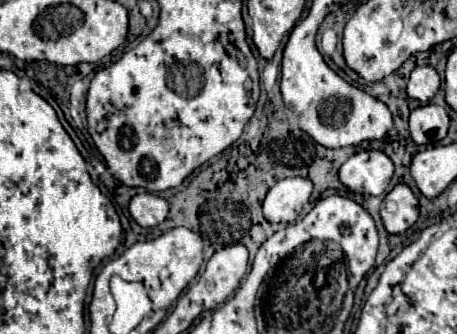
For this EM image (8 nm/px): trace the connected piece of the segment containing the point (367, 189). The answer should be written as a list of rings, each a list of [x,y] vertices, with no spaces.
[[[376,149],[358,151],[340,167],[340,181],[362,195],[382,195],[392,179],[392,159]]]

